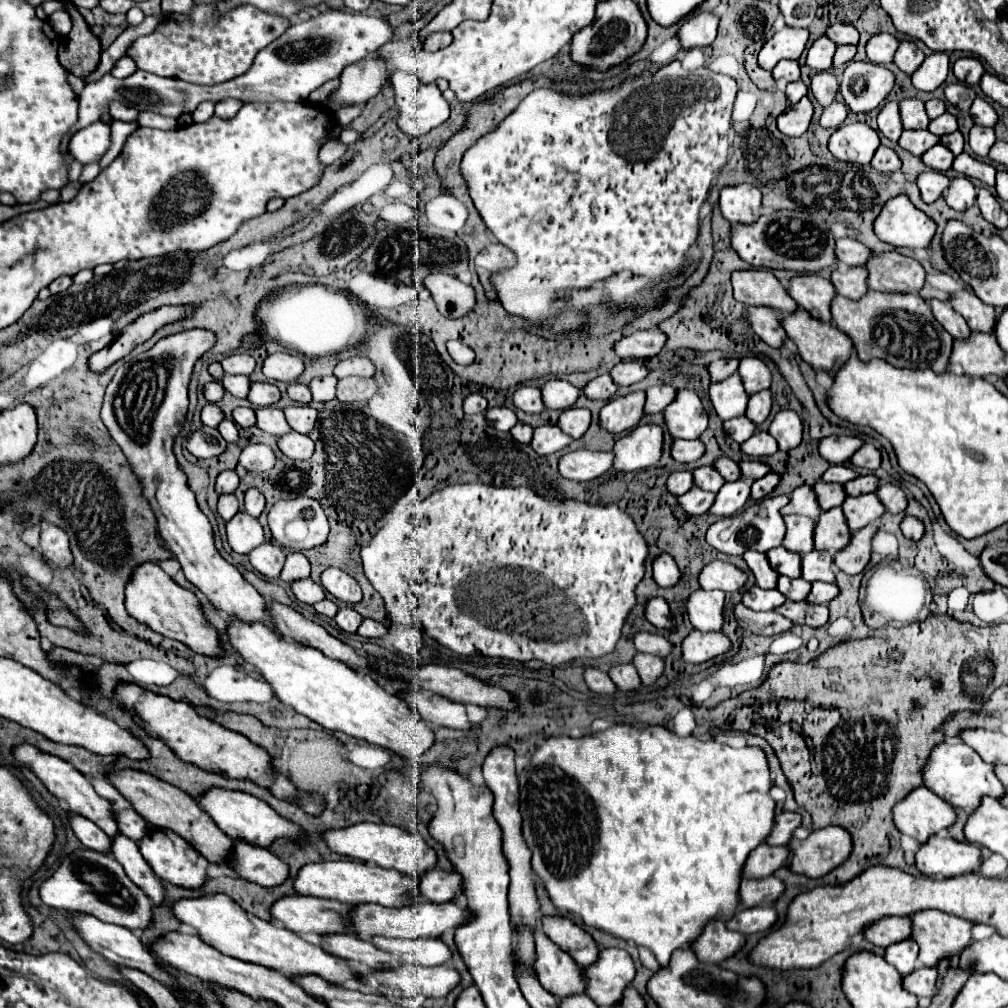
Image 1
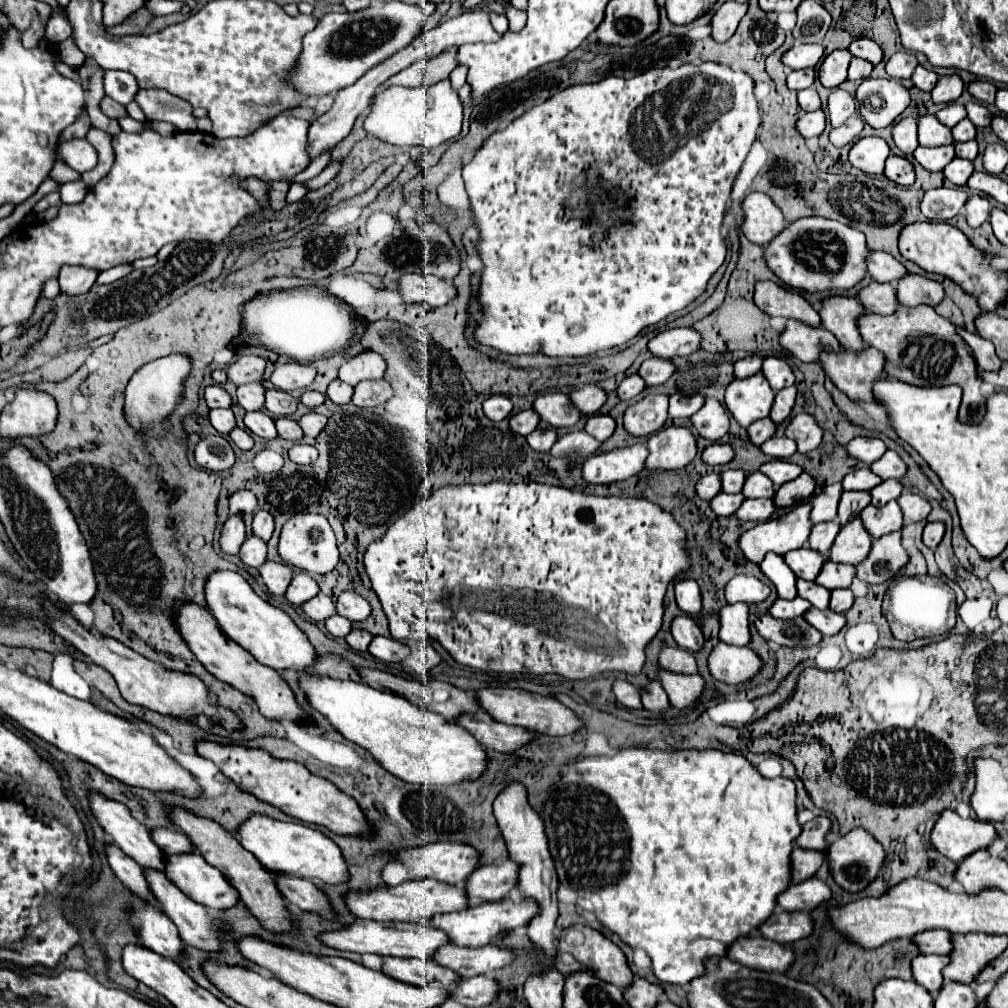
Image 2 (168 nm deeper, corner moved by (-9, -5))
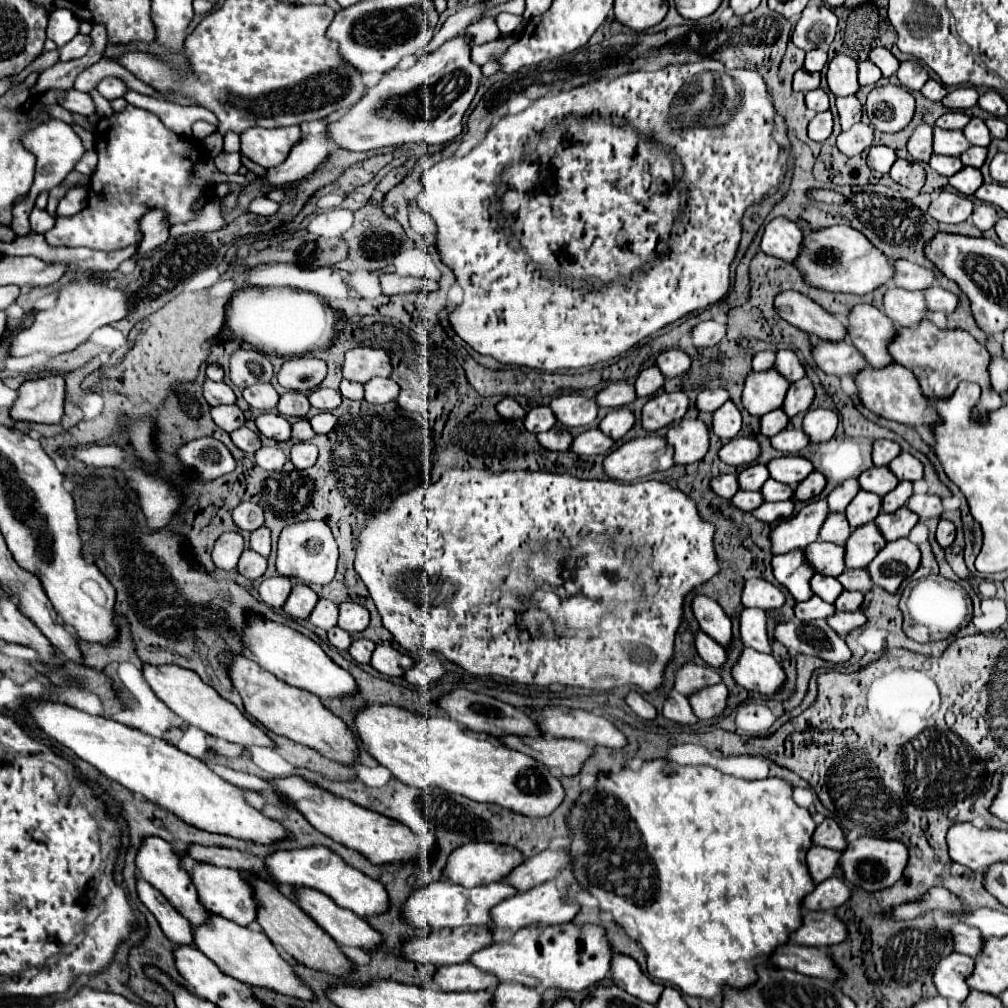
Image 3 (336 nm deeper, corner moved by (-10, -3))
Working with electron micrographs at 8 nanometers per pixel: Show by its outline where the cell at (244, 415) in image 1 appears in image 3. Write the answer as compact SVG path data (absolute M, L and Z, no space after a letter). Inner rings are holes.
M262 413L256 419L256 427L264 437L270 437L276 441L288 441L290 439L290 423L278 413Z

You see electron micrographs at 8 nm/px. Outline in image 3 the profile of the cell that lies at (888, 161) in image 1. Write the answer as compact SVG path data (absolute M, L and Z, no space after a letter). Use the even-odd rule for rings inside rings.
M898 159L894 163L894 167L890 169L890 177L896 183L900 183L908 189L914 189L914 191L920 191L926 181L926 173L924 173L922 165L914 163L914 161L904 161L904 159Z

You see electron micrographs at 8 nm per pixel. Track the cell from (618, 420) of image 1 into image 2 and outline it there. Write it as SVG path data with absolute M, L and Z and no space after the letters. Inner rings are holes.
M647 395L627 407L623 413L623 427L633 437L647 437L657 433L667 421L667 395Z

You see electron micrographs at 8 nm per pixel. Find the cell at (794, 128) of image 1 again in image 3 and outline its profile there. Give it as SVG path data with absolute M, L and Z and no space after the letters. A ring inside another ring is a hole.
M824 111L824 113L816 113L816 117L810 121L808 125L808 137L812 141L826 141L832 133L832 113Z

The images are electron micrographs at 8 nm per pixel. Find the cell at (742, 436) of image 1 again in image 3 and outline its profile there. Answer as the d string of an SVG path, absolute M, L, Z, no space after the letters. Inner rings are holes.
M774 409L774 411L766 413L766 415L762 415L762 433L766 437L772 437L772 435L780 433L782 429L786 429L788 421L790 419L788 419L788 415L782 409Z

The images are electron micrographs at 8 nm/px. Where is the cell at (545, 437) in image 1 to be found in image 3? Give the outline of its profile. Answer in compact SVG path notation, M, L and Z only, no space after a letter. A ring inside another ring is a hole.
M588 429L574 439L570 449L578 455L602 455L608 453L612 445L614 441L608 435L604 435L600 429Z

